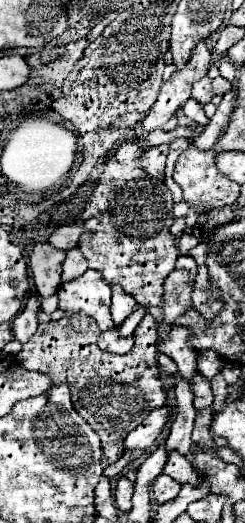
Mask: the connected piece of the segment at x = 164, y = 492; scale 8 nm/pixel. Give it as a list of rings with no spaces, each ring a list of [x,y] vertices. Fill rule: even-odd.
[[[159,474],[157,480],[153,482],[153,496],[159,504],[173,500],[179,494],[179,490],[181,490],[181,484],[173,482],[173,478],[169,478],[165,474]]]

